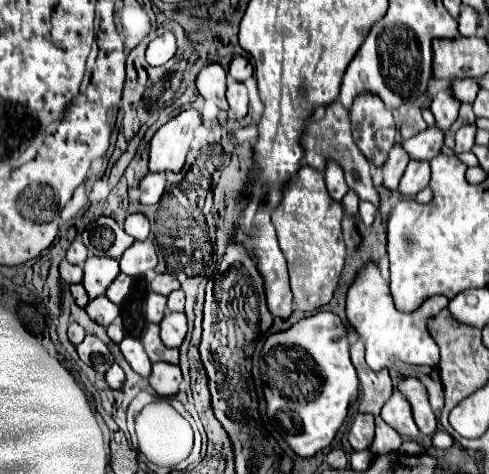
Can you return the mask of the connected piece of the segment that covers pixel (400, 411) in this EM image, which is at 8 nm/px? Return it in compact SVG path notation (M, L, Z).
M393 392L393 396L385 402L385 406L381 410L381 418L389 426L393 426L393 430L403 434L403 438L417 438L419 436L419 430L411 418L409 404L399 392Z

